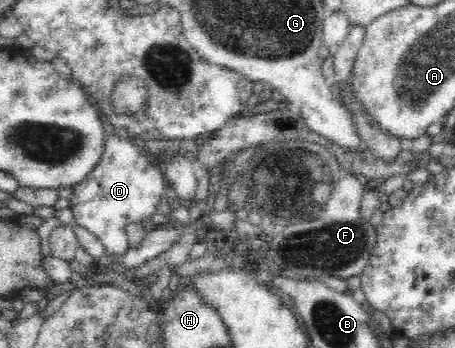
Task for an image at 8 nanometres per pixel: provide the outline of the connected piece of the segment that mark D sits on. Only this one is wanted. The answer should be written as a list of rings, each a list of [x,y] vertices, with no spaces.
[[[116,132],[105,133],[104,150],[102,150],[100,161],[82,182],[71,186],[73,192],[68,199],[74,225],[86,228],[94,234],[103,245],[106,255],[122,256],[130,248],[125,231],[126,226],[130,222],[138,222],[138,220],[148,221],[156,213],[156,208],[158,208],[166,188],[165,183],[163,165],[159,164],[154,157],[145,154],[142,145],[137,140],[125,138]]]

